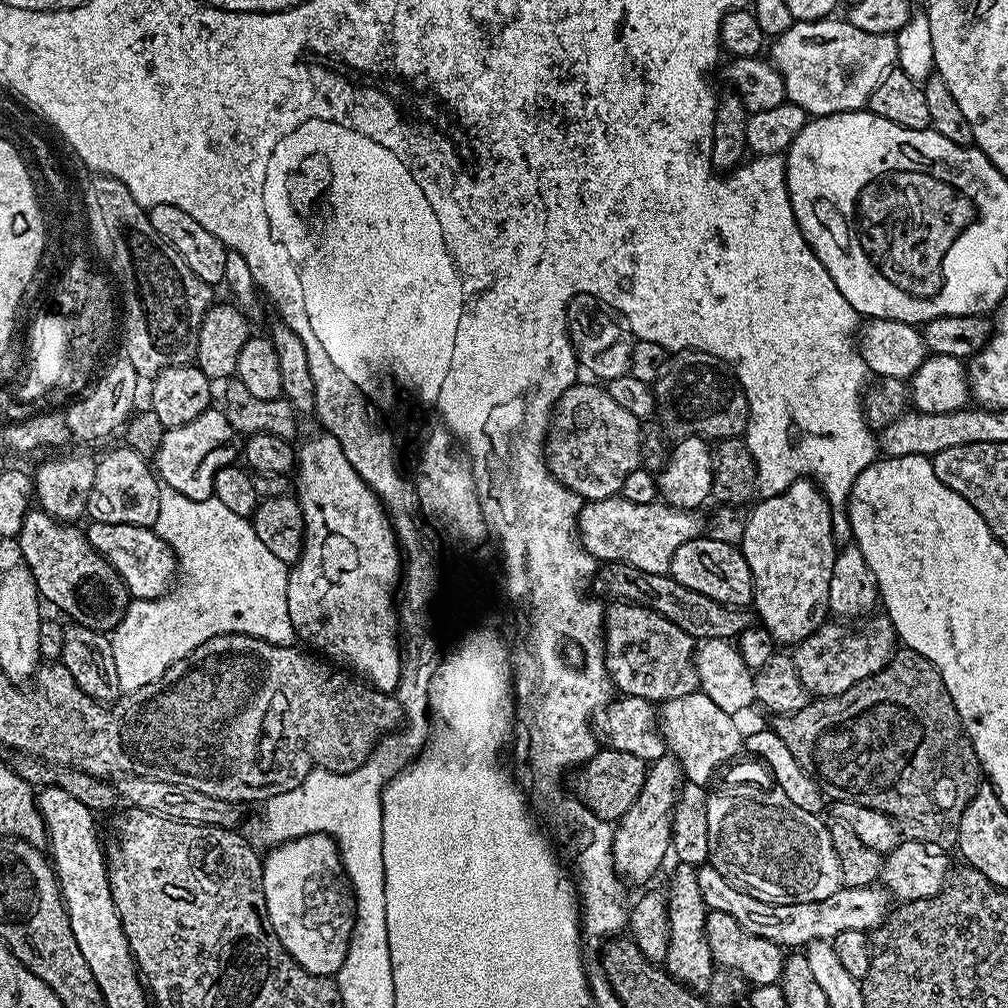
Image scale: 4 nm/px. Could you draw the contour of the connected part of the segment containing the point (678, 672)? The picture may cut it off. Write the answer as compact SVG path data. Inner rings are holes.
M627 602L609 603L608 613L603 613L604 625L604 661L608 677L615 691L625 696L637 696L653 702L663 702L670 698L682 698L682 694L697 691L696 662L694 659L694 641L686 630L678 630L662 614L649 608Z

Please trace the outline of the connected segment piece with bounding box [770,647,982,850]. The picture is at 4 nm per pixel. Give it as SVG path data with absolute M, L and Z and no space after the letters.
M901 647L888 661L888 665L882 670L878 670L878 674L850 686L850 690L846 690L837 696L813 699L802 710L787 714L776 714L771 717L771 720L771 732L778 734L778 738L782 738L782 742L786 742L786 750L790 750L790 754L794 754L794 758L800 763L802 770L806 770L806 774L814 778L814 782L829 801L849 800L858 806L882 810L882 814L886 814L900 825L900 831L907 839L917 840L923 844L935 846L940 850L948 850L951 844L953 847L959 841L960 819L966 810L966 806L981 787L982 769L980 759L976 757L974 746L962 726L958 710L946 690L946 682L942 682L942 674L938 674L936 667L926 658L922 658L922 654L913 652L911 648Z

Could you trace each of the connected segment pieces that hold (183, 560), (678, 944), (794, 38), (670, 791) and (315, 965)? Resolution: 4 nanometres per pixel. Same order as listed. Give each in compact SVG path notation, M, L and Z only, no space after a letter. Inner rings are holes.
M161 487L158 518L153 529L176 555L179 576L167 594L159 596L154 606L129 606L117 628L112 629L110 639L113 646L118 682L124 692L133 692L167 670L173 660L186 658L202 642L215 636L242 634L265 640L270 644L291 645L297 639L292 623L288 621L286 586L289 565L283 564L254 534L249 517L231 512L222 502L210 499L190 499L178 494L172 487Z
M677 863L672 872L672 885L666 888L669 916L669 950L663 963L668 973L693 992L707 993L714 965L706 942L706 918L709 911L702 898L697 865Z
M836 19L795 21L786 34L775 37L770 44L770 60L782 74L787 103L802 106L802 110L812 118L861 111L870 94L874 94L878 82L882 82L884 75L893 71L896 64L895 35L866 34L866 30L858 30L858 26L848 23L847 19Z
M665 754L650 764L642 794L622 814L614 828L614 866L616 872L629 885L644 884L664 864L672 852L672 812L676 809L676 798L684 787L684 771L675 756Z
M316 832L312 836L303 836L297 840L285 839L280 843L277 843L275 847L271 849L273 852L270 853L269 856L265 855L263 857L264 897L266 898L266 910L270 914L270 926L274 926L274 934L278 934L278 942L282 942L284 949L294 957L306 971L315 976L335 977L336 973L340 971L342 962L348 954L348 947L352 941L352 928L356 924L356 897L352 894L352 886L349 884L344 870L344 861L340 859L340 848L331 836L325 836L323 832Z

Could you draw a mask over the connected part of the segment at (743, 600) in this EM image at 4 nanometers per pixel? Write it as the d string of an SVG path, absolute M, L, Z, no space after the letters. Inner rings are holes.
M704 534L678 546L672 559L671 576L682 582L682 586L690 586L690 590L698 590L698 594L706 594L706 598L714 598L714 602L737 606L751 605L754 593L750 566L746 566L746 558L739 547L708 536Z

